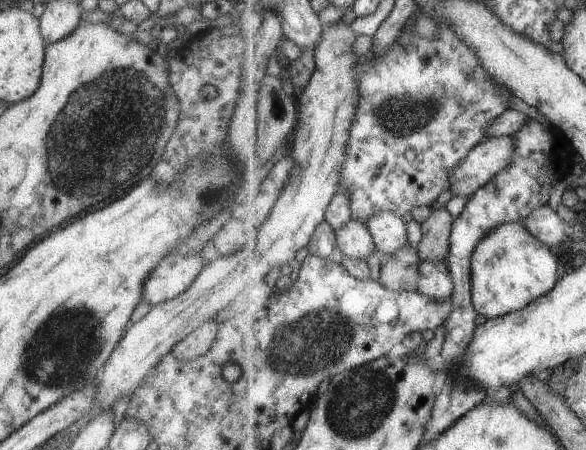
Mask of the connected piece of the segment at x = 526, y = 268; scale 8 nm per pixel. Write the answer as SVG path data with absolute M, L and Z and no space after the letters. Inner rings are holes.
M513 221L495 227L482 241L479 241L472 256L472 299L478 314L487 319L505 316L521 310L542 294L556 287L562 275L559 259L553 256L549 247L541 242L521 221Z

